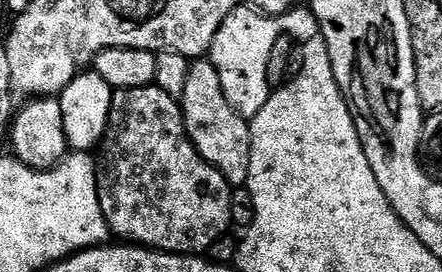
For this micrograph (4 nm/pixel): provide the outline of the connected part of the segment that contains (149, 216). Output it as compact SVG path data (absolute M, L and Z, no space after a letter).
M154 83L146 87L117 89L113 92L108 129L98 146L96 186L98 203L113 238L145 249L185 255L207 254L214 239L233 228L230 195L233 186L194 147L184 126L180 102Z

